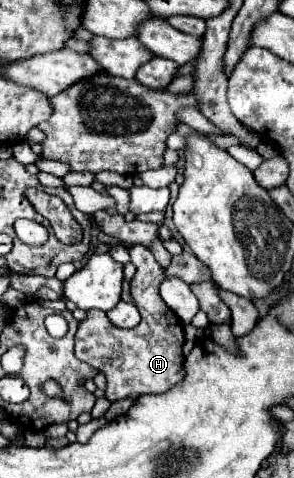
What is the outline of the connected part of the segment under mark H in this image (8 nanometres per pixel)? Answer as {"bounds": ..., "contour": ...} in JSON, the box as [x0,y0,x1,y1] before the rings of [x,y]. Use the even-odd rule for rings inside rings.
{"bounds":[75,245,183,403],"contour":[[[141,245],[131,247],[129,255],[131,263],[137,267],[129,289],[131,299],[139,307],[141,323],[133,329],[119,329],[103,311],[91,309],[87,311],[87,317],[79,321],[79,329],[75,333],[77,359],[99,369],[107,377],[105,397],[111,403],[127,397],[135,399],[141,393],[163,393],[183,377],[183,325],[159,295],[159,285],[165,279],[165,271],[155,261],[153,253]]]}

